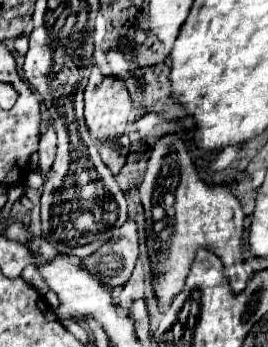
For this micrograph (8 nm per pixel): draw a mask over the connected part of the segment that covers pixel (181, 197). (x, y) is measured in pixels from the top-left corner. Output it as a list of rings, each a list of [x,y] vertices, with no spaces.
[[[170,134],[158,140],[148,160],[148,170],[140,186],[140,198],[146,216],[146,246],[152,264],[152,286],[160,312],[164,312],[176,294],[182,292],[196,252],[206,248],[214,252],[226,270],[232,294],[244,292],[250,274],[240,270],[242,260],[242,222],[244,212],[228,186],[208,186],[200,180],[184,142]]]

